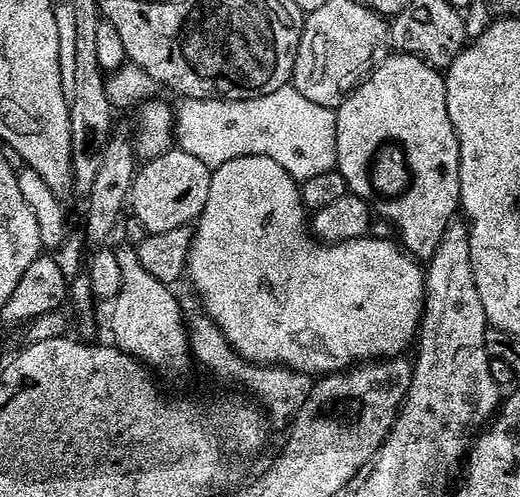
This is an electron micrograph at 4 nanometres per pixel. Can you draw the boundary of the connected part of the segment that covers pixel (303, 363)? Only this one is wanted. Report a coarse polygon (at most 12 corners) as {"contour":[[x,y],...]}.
{"contour":[[266,155],[212,168],[185,271],[242,360],[397,357],[404,247],[322,243]]}

